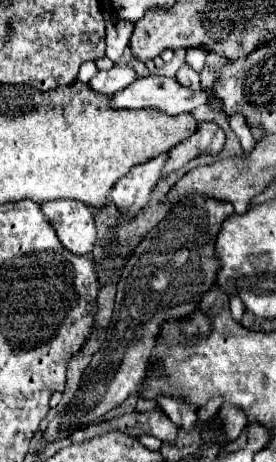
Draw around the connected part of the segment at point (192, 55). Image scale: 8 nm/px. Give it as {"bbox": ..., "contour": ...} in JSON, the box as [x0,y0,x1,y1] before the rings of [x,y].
{"bbox":[187,48,205,72],"contour":[[[189,48],[189,50],[187,50],[187,64],[189,64],[193,70],[201,72],[203,66],[205,66],[205,50],[203,50],[203,48]]]}

